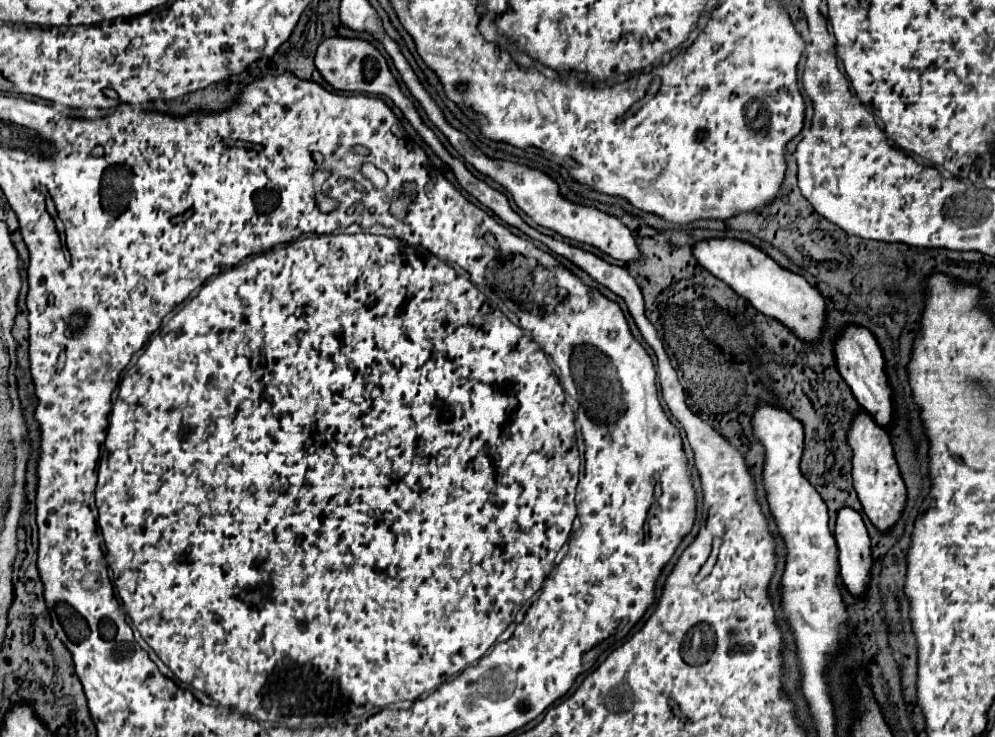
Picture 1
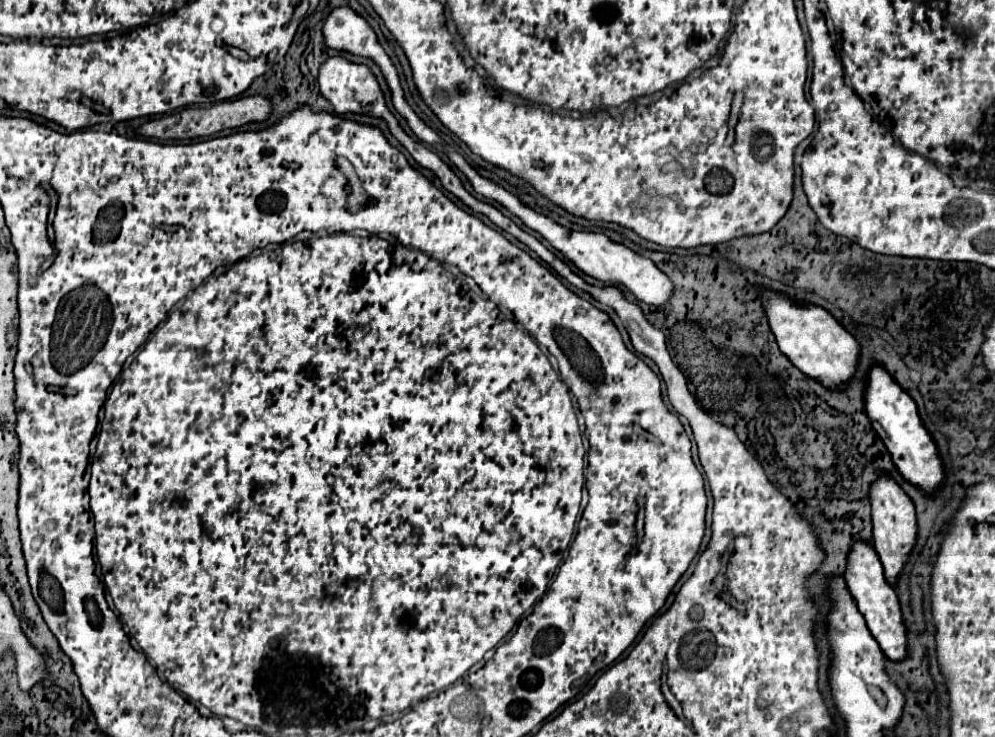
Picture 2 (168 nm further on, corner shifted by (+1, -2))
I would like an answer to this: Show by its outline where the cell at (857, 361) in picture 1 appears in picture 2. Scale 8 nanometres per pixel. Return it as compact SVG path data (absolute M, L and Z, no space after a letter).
M872 364L868 368L866 390L864 390L864 406L866 406L866 414L872 422L872 428L878 432L878 436L886 444L886 448L892 454L892 460L894 460L896 468L900 470L900 474L908 482L922 488L926 494L936 492L936 488L944 480L942 460L938 458L936 444L932 442L928 430L924 428L924 424L918 416L916 402L908 396L906 390L900 388L900 384L880 364Z

